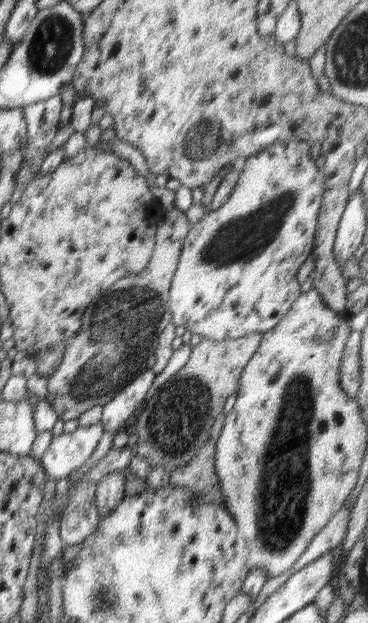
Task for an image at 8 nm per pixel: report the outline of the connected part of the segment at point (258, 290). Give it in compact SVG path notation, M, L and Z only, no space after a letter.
M281 140L273 145L264 148L260 153L246 158L245 166L241 171L236 187L232 190L230 197L214 211L209 210L196 223L191 224L190 231L183 241L183 248L179 262L169 289L168 307L170 321L174 325L185 327L191 334L198 334L202 338L212 340L234 340L246 335L261 332L263 335L276 327L277 323L284 317L284 314L292 307L296 298L302 293L300 283L296 279L300 265L314 249L314 236L318 225L318 212L320 211L323 198L325 180L324 172L318 172L315 161L309 156L310 144L304 140Z

